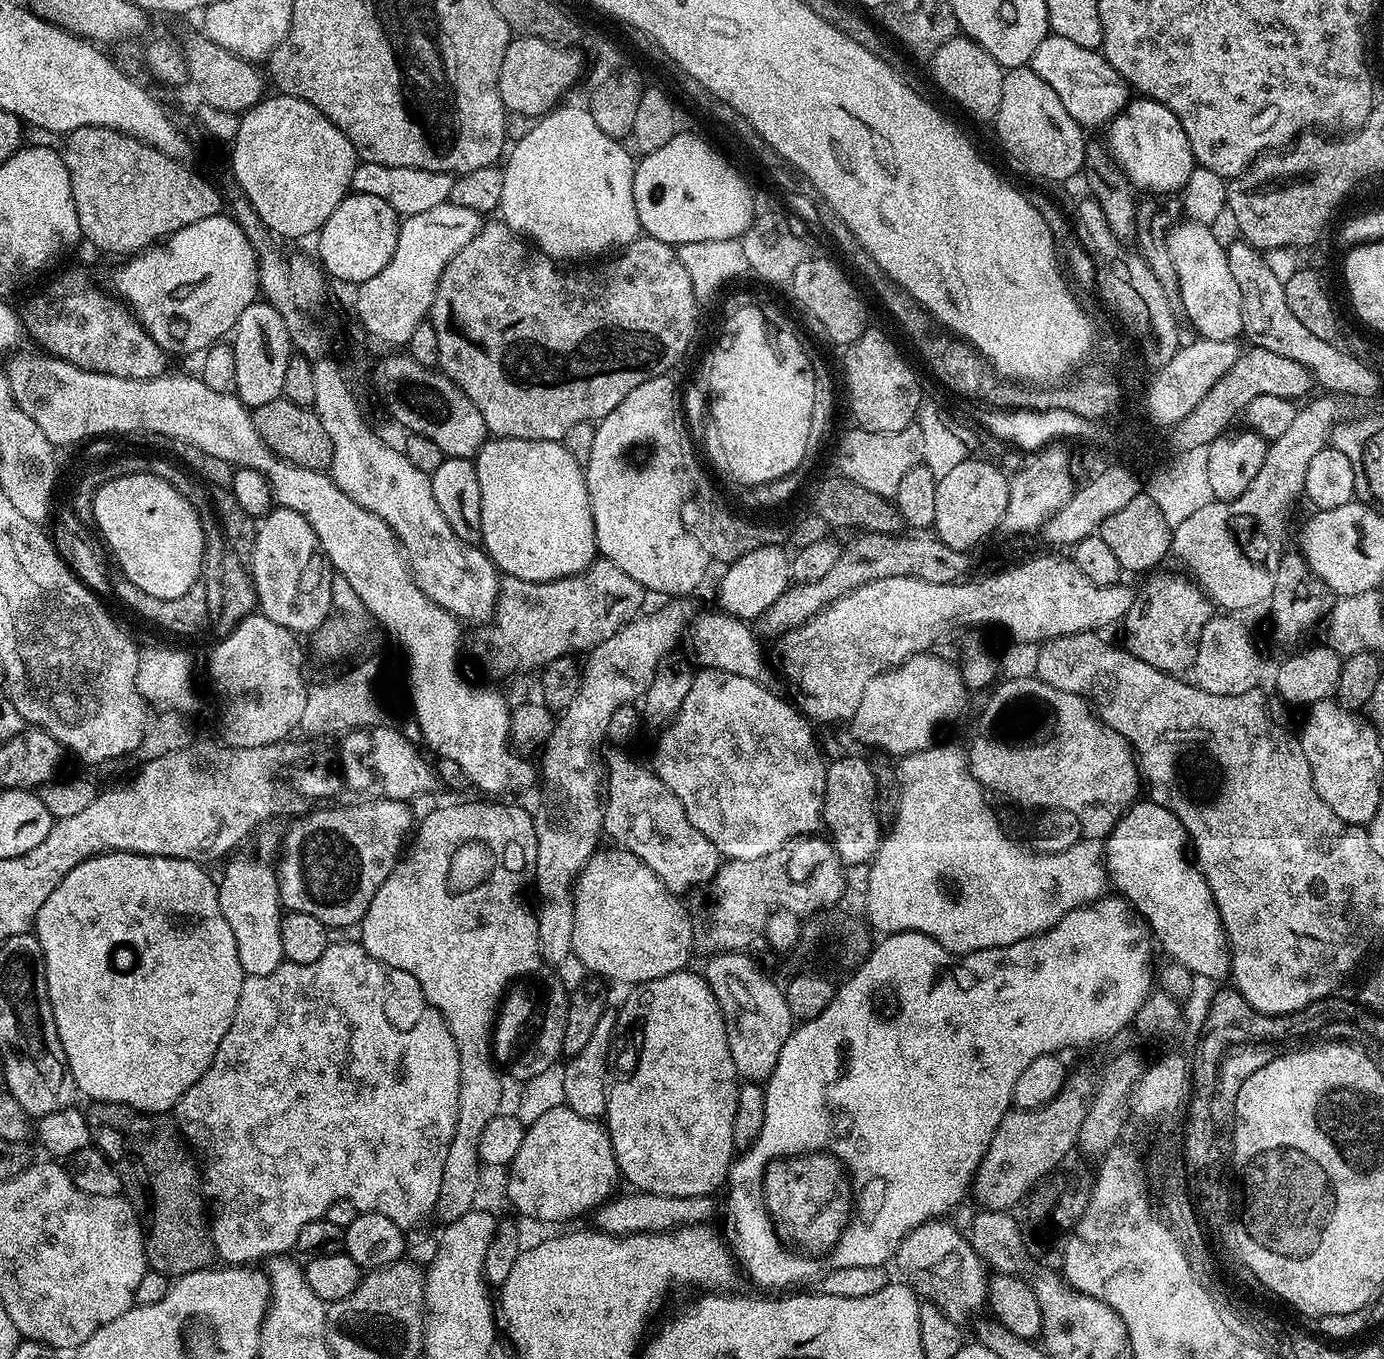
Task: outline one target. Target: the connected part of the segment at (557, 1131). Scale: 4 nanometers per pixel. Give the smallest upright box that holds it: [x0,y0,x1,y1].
[508,1106,622,1224]

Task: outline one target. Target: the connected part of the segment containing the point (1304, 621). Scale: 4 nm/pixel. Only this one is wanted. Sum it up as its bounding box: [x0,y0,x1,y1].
[1270,550,1337,649]

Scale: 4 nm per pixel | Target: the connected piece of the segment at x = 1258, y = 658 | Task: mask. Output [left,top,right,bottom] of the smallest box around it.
[1192,614,1277,696]

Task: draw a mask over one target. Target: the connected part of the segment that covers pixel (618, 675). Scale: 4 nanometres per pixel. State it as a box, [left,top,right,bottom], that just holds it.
[534,602,690,964]

